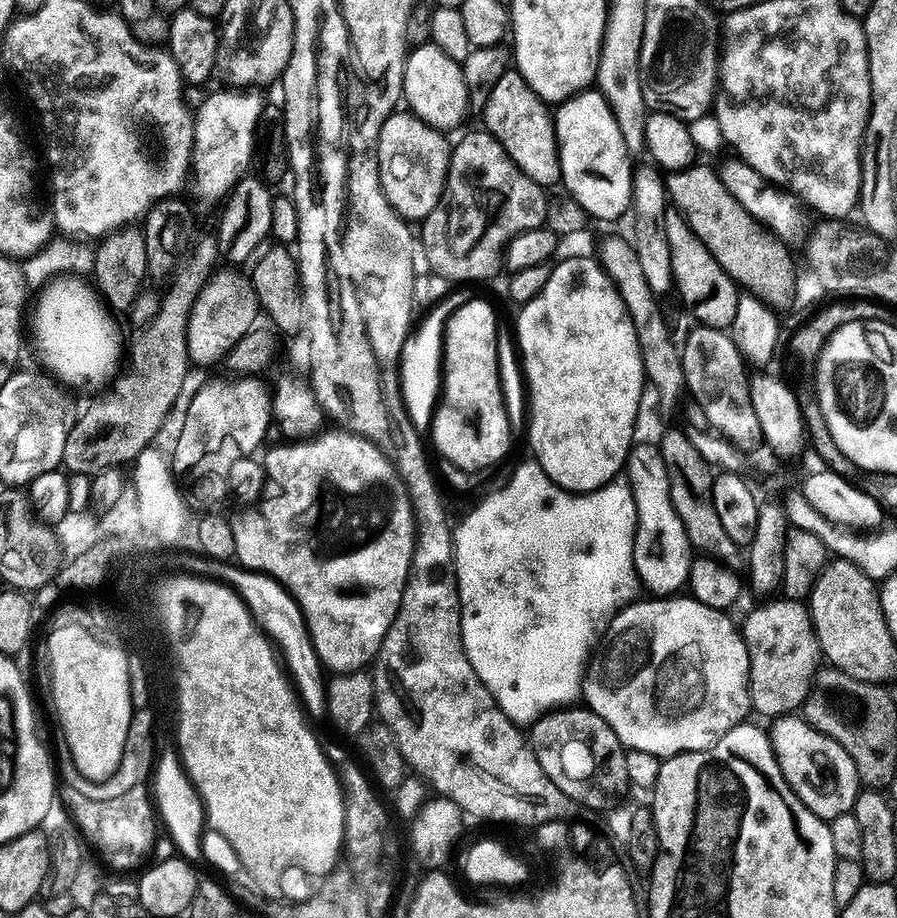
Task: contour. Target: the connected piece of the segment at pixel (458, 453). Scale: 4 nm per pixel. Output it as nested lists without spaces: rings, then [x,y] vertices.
[[[468,300],[444,325],[442,399],[430,425],[432,440],[443,459],[465,472],[487,470],[508,452],[506,393],[500,387],[500,360],[496,357],[496,312],[484,300]]]

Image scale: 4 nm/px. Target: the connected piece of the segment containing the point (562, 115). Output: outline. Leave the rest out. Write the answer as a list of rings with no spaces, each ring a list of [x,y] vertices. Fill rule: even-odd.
[[[585,90],[563,101],[555,109],[556,145],[560,151],[560,174],[565,184],[567,195],[584,207],[589,217],[600,220],[616,220],[629,211],[632,202],[632,174],[634,160],[622,138],[622,130],[618,130],[618,122],[612,113],[612,107],[604,101],[604,95],[598,90]]]

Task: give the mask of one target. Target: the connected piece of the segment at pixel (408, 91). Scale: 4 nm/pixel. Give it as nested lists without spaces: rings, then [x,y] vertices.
[[[425,42],[407,53],[404,62],[404,94],[407,107],[432,128],[449,130],[456,128],[470,112],[468,91],[464,81],[464,69],[450,58],[438,45]]]

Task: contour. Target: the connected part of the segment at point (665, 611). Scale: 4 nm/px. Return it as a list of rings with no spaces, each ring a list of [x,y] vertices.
[[[676,594],[671,598],[648,598],[648,608],[644,608],[640,616],[648,616],[648,628],[652,628],[652,648],[656,648],[656,656],[652,656],[652,664],[636,672],[636,680],[632,680],[632,688],[624,688],[624,692],[616,692],[616,696],[596,696],[596,700],[604,704],[604,708],[600,708],[601,718],[611,726],[625,749],[645,752],[657,758],[677,756],[680,752],[697,752],[703,748],[709,748],[711,744],[718,742],[720,737],[725,736],[731,728],[749,719],[748,712],[751,713],[753,707],[752,698],[748,693],[748,645],[744,643],[741,629],[737,625],[736,628],[732,625],[732,620],[728,615],[727,611],[706,606],[702,602],[693,600],[688,594]]]

